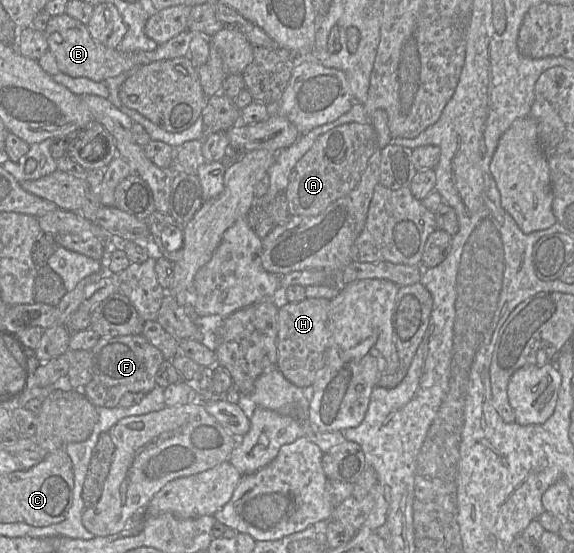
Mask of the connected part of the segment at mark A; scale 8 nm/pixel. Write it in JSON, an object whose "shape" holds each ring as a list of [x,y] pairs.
{"shape":[[[348,123],[319,136],[311,149],[297,162],[290,173],[289,183],[285,190],[290,215],[316,216],[332,202],[350,193],[360,182],[368,161],[377,148],[377,134],[371,123]]]}

